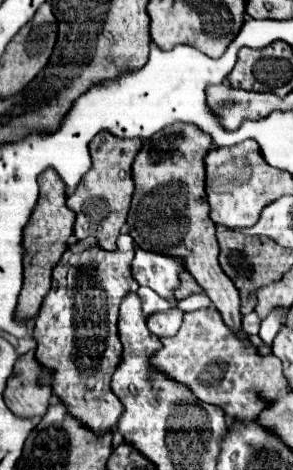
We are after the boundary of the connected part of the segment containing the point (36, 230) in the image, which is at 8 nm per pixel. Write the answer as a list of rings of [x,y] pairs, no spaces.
[[[45,169],[39,175],[39,201],[29,219],[29,225],[25,227],[25,261],[23,261],[25,279],[17,305],[17,317],[21,319],[31,319],[39,313],[43,297],[51,289],[51,271],[61,259],[61,255],[65,253],[67,239],[73,235],[75,213],[67,207],[65,201],[67,195],[65,195],[63,179],[55,173],[55,169]]]

